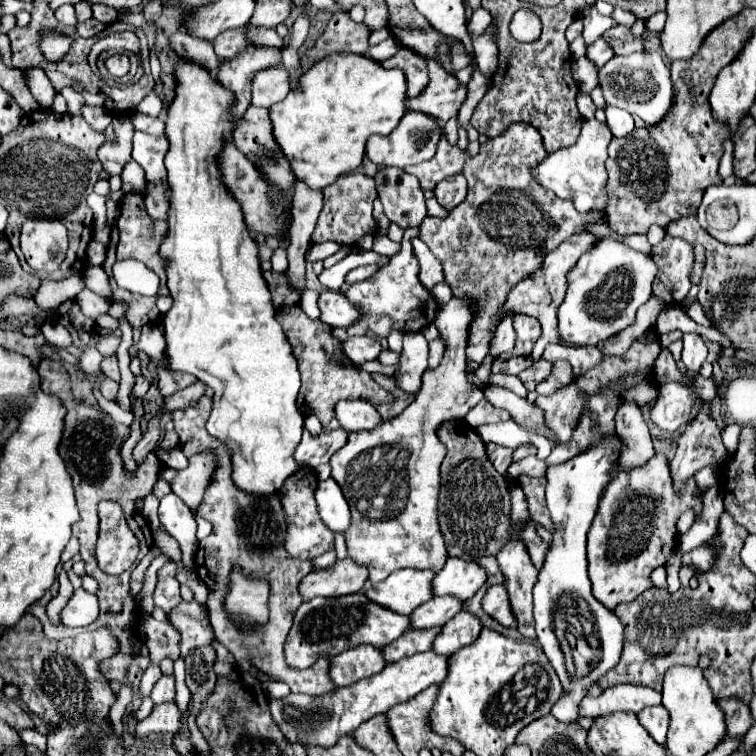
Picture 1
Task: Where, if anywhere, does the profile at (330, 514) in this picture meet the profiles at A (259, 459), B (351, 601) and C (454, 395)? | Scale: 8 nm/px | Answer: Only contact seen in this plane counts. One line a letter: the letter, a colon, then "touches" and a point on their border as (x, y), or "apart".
A: apart
B: apart
C: touches (346, 500)

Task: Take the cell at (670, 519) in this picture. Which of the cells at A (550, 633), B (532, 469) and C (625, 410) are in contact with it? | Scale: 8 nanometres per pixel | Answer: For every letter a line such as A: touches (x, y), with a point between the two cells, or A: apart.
A: touches (586, 549)
B: apart
C: touches (641, 464)

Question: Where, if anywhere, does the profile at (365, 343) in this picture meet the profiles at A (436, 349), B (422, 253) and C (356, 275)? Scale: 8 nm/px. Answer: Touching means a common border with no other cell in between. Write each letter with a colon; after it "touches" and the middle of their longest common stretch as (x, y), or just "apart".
A: apart
B: apart
C: apart

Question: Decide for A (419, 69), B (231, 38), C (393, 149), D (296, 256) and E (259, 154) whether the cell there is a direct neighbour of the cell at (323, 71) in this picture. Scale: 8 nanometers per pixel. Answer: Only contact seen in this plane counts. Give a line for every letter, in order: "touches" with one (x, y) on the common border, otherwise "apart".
A: touches (401, 71)
B: apart
C: touches (383, 134)
D: touches (308, 187)
E: touches (278, 146)

